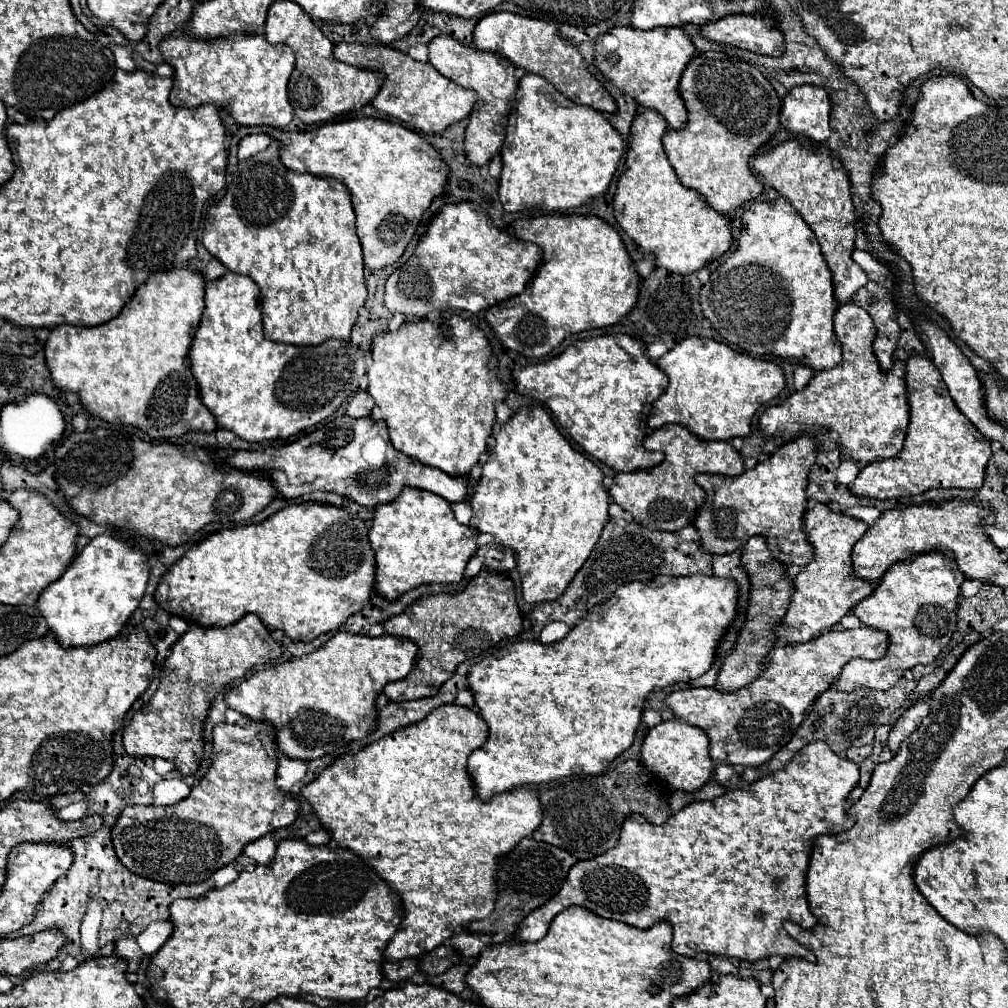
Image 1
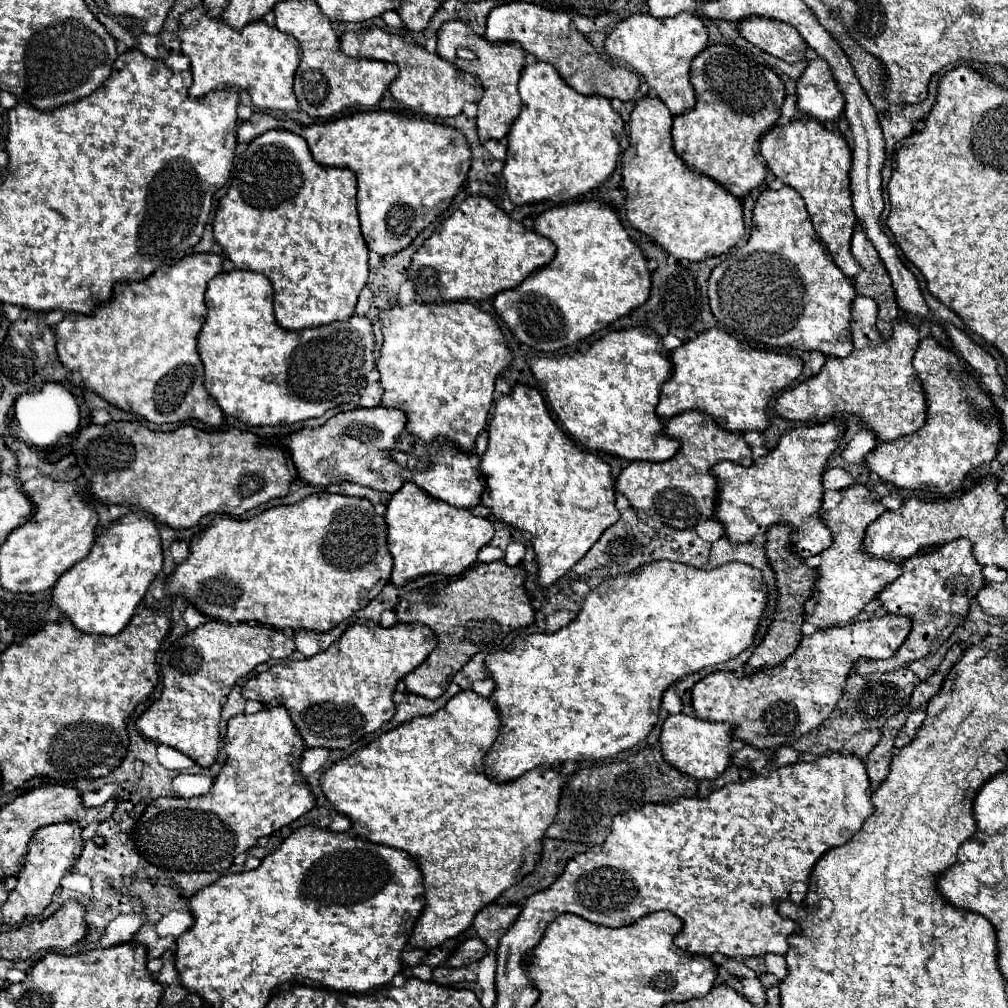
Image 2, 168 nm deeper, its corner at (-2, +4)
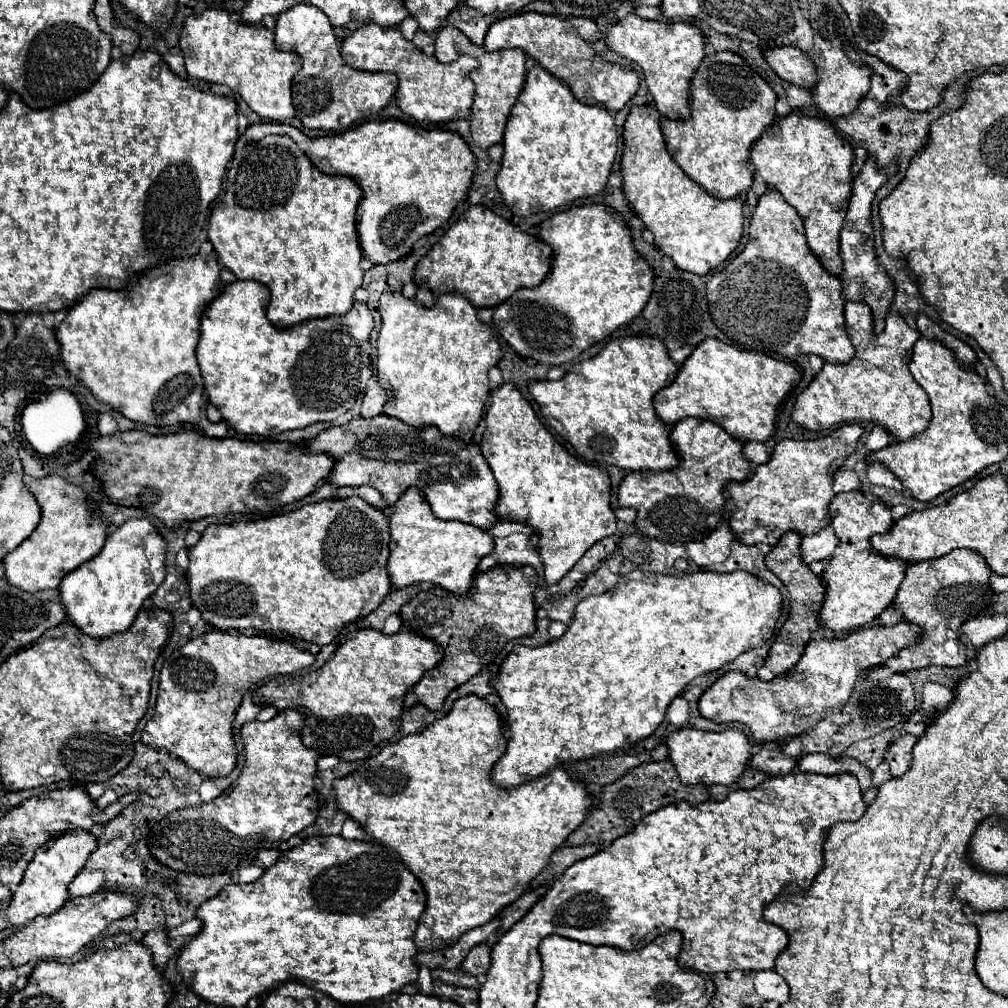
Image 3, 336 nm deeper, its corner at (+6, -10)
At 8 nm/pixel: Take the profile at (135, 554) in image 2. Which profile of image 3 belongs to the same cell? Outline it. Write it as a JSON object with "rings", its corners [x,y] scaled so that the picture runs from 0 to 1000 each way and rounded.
{"rings":[[[129,515],[119,521],[111,531],[107,531],[101,547],[67,568],[60,578],[60,598],[63,598],[63,606],[67,606],[67,616],[87,632],[105,634],[129,624],[135,608],[139,606],[141,598],[157,584],[157,580],[165,572],[163,564],[163,549],[165,537],[155,527],[155,523],[147,515]]]}

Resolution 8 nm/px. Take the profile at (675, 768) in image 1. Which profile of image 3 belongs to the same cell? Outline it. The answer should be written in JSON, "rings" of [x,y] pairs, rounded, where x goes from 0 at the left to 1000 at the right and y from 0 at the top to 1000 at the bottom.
{"rings":[[[679,721],[661,729],[663,753],[667,755],[673,771],[679,779],[724,779],[728,777],[746,749],[742,731],[732,723],[720,723],[714,727],[708,725],[692,725],[687,721]]]}

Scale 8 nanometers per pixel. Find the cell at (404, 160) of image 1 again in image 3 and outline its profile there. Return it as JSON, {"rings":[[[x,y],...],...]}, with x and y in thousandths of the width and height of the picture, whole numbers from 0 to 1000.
{"rings":[[[371,118],[351,128],[312,138],[284,122],[256,122],[248,124],[240,136],[258,140],[268,132],[290,136],[319,172],[341,174],[357,184],[359,197],[355,201],[353,227],[359,251],[371,263],[403,255],[417,235],[442,223],[450,205],[462,195],[472,168],[470,154],[454,132],[423,130],[393,118]]]}

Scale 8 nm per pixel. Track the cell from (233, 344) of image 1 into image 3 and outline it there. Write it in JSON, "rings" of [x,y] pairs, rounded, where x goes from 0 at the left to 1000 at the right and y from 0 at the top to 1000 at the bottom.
{"rings":[[[232,279],[202,307],[198,316],[198,338],[194,344],[196,362],[206,390],[206,400],[212,402],[220,416],[238,432],[272,434],[288,426],[300,426],[315,418],[331,418],[347,408],[355,392],[363,386],[369,374],[367,338],[365,332],[371,324],[369,313],[363,303],[351,301],[341,314],[312,316],[288,326],[274,326],[264,316],[268,299],[266,285],[254,279]]]}

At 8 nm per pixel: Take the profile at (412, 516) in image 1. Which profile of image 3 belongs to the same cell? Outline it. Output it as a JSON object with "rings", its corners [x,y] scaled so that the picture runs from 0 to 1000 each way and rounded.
{"rings":[[[415,483],[403,485],[401,491],[391,499],[391,509],[387,511],[387,555],[385,555],[385,572],[391,584],[401,584],[411,578],[427,576],[431,580],[440,582],[448,588],[462,588],[470,576],[472,563],[478,553],[486,551],[490,545],[490,535],[476,523],[458,519],[458,517],[438,517],[431,513],[427,501],[423,499],[419,487]]]}

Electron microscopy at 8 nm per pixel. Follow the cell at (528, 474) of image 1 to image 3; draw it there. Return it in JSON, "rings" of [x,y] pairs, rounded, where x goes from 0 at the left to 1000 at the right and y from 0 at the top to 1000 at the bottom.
{"rings":[[[500,380],[486,390],[486,402],[480,416],[482,426],[478,432],[478,451],[492,473],[496,489],[490,503],[490,511],[494,515],[512,517],[530,525],[530,531],[534,533],[534,551],[540,559],[540,574],[544,580],[550,580],[593,535],[609,531],[611,511],[605,501],[605,473],[599,465],[581,461],[579,457],[565,451],[534,418],[524,396],[520,396],[520,392],[510,384],[510,380]]]}

